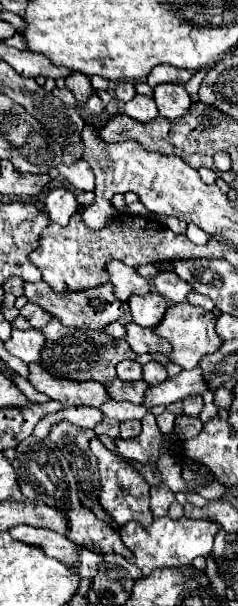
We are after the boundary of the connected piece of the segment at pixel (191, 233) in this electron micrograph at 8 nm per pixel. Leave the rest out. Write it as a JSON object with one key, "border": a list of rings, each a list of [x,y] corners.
{"border":[[[188,225],[188,229],[186,229],[186,237],[192,241],[192,243],[196,243],[196,245],[206,245],[206,239],[208,239],[208,235],[202,231],[202,229],[198,229],[196,225]]]}

